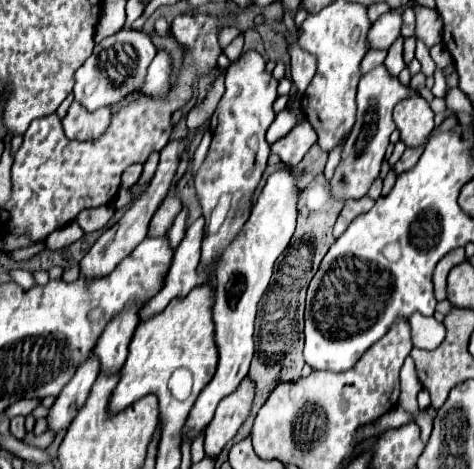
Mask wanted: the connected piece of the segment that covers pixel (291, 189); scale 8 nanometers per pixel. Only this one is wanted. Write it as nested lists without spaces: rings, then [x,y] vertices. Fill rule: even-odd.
[[[276,171],[268,177],[264,191],[260,193],[256,205],[252,207],[250,219],[242,227],[240,235],[226,247],[216,267],[216,305],[214,305],[214,323],[216,323],[216,345],[220,351],[218,371],[214,379],[204,387],[200,397],[196,399],[180,437],[182,441],[194,441],[200,431],[212,421],[218,403],[234,393],[240,381],[246,377],[250,361],[254,357],[254,319],[258,311],[258,303],[268,289],[276,259],[286,251],[296,227],[296,203],[300,197],[298,191],[300,175],[294,171]]]

